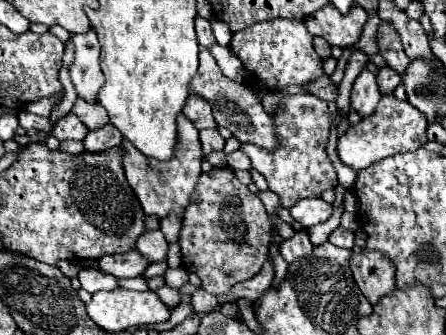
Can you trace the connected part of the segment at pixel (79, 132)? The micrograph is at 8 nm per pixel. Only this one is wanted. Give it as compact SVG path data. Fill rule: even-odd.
M69 113L69 115L65 115L65 117L61 117L57 121L51 135L55 135L61 141L63 139L79 139L79 141L83 141L83 137L87 135L87 127L83 125L83 121L75 113Z

